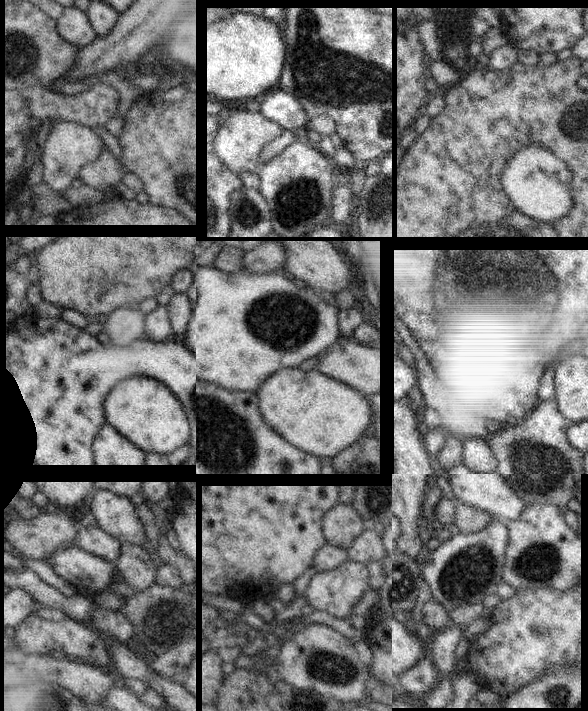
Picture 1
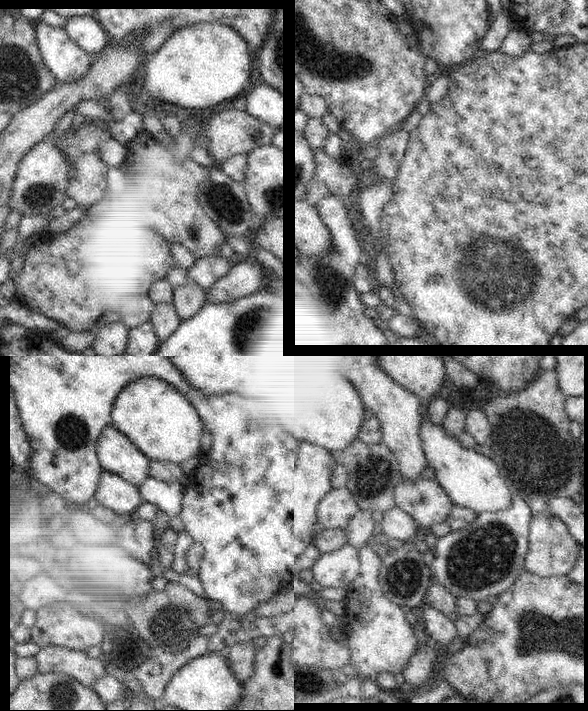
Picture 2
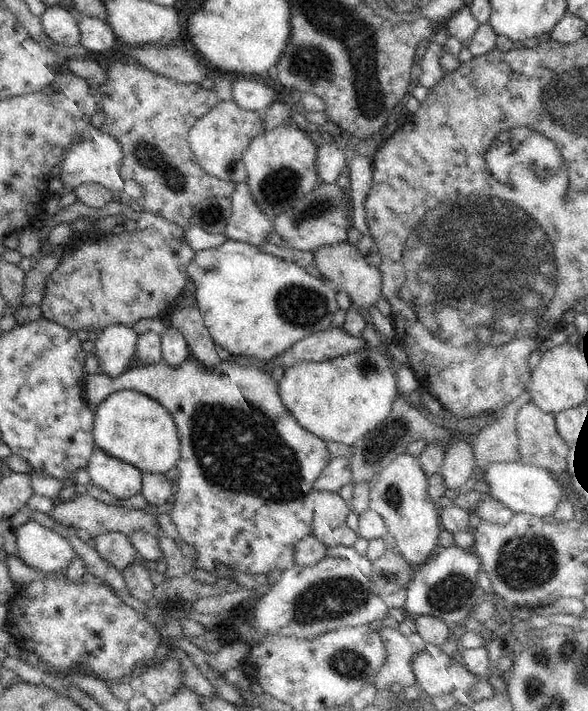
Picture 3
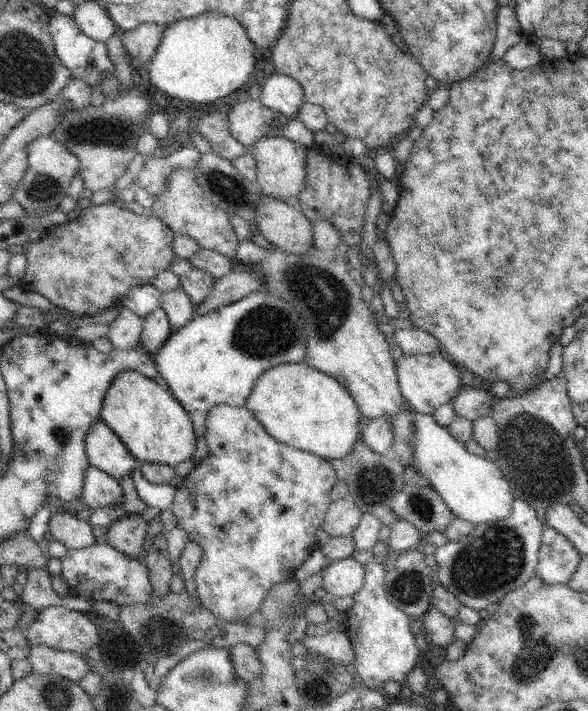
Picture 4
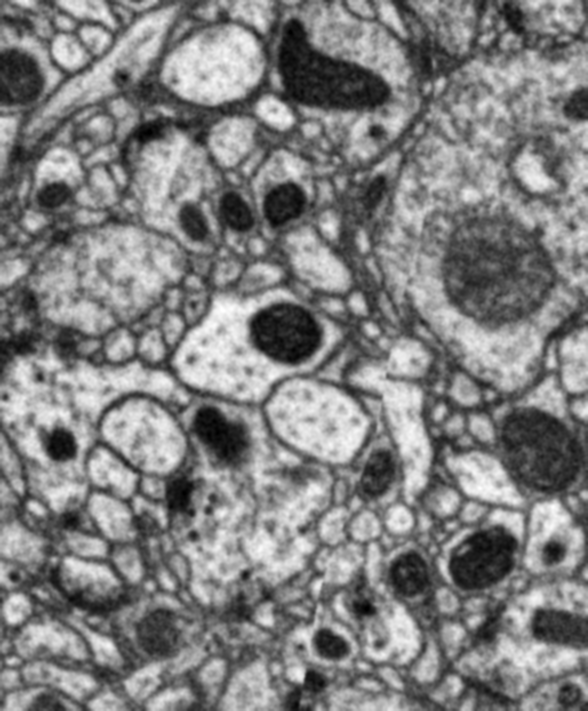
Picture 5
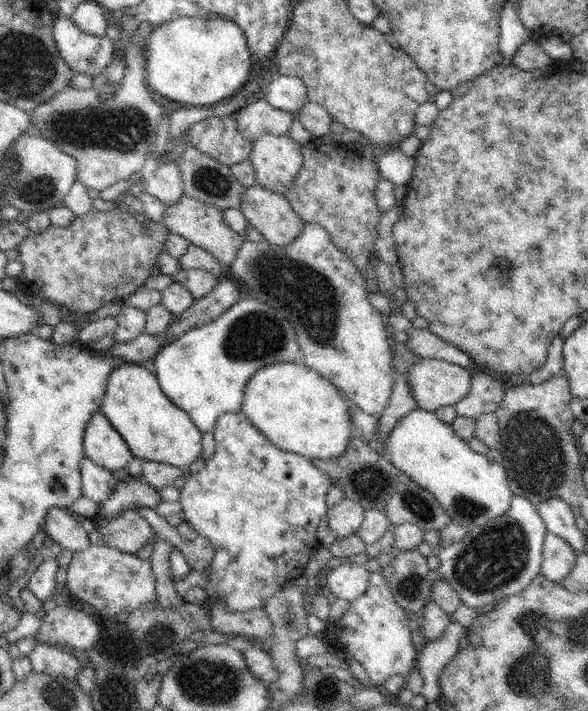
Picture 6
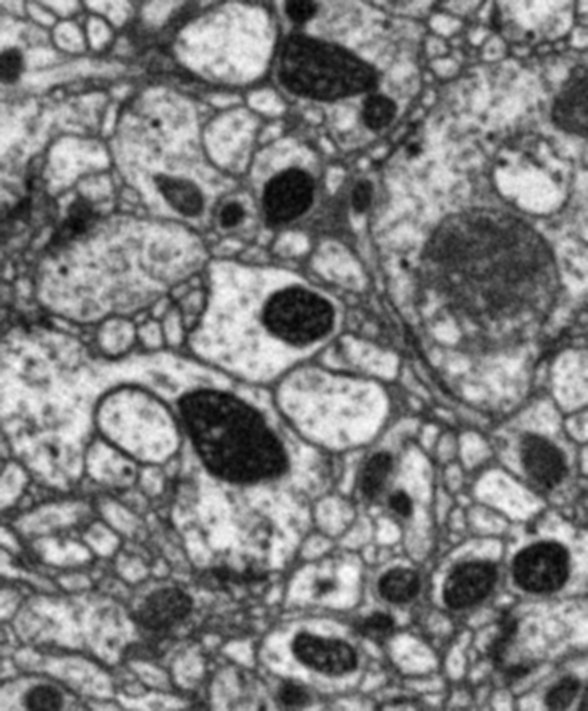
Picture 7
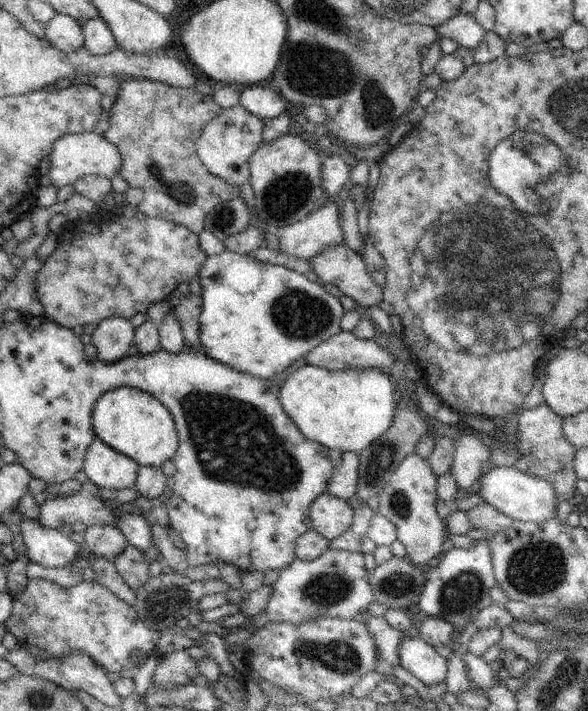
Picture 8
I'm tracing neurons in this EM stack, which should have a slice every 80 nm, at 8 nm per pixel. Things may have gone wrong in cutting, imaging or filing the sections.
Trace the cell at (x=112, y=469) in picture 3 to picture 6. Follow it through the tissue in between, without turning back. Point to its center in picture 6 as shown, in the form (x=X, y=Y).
(x=103, y=444)

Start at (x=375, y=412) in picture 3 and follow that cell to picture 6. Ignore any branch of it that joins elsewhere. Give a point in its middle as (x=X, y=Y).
(x=298, y=411)

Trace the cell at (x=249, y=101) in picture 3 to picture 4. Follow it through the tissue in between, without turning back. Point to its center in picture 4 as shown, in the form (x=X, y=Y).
(x=284, y=94)

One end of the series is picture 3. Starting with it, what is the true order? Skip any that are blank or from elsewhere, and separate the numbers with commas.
3, 8, 7, 1, 5, 2, 4, 6

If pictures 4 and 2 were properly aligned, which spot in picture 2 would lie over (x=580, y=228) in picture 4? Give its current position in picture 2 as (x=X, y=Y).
(x=581, y=217)

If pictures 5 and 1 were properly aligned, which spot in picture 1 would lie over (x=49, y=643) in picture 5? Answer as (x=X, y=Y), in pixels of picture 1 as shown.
(x=54, y=639)

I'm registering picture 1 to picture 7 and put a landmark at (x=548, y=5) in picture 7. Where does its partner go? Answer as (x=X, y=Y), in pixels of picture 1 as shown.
(x=552, y=12)

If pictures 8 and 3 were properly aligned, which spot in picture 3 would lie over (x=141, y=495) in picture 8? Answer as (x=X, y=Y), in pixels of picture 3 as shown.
(x=146, y=502)

